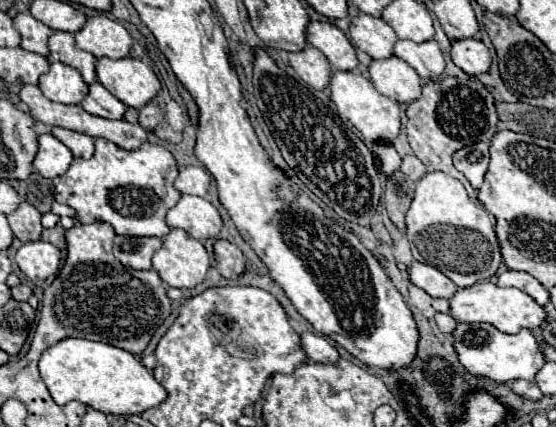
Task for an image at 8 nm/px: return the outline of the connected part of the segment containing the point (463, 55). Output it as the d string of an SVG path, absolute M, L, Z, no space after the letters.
M474 37L452 41L450 57L468 75L486 73L490 69L490 61L492 61L486 45L480 39L474 39Z

